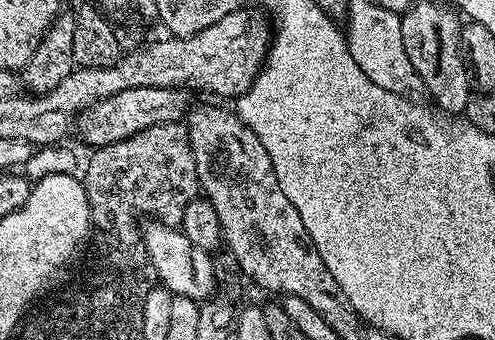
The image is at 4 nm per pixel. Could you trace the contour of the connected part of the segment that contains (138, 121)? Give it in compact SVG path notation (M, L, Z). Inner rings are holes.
M137 86L133 90L121 90L121 94L113 94L109 98L99 100L90 108L79 113L73 128L85 143L92 149L104 148L113 142L121 142L133 134L141 134L141 130L149 130L149 126L158 124L178 124L189 111L187 96L182 87L158 88L157 86Z

